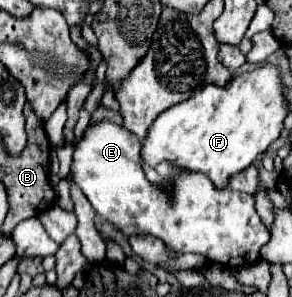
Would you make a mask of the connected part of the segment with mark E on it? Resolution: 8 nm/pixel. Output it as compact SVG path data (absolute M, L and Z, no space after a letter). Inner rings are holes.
M100 121L96 125L88 125L82 139L74 145L74 161L72 161L72 181L80 187L80 191L86 195L90 205L96 213L100 213L104 219L108 219L112 225L116 225L124 235L134 233L150 233L154 237L160 237L168 247L176 249L178 253L198 253L206 255L206 259L226 265L226 267L244 267L260 259L260 249L266 245L266 239L270 239L268 229L262 225L256 209L254 209L254 195L238 193L238 191L218 191L210 179L202 173L188 173L176 169L170 163L164 163L164 175L172 177L172 187L162 189L156 185L150 185L142 171L142 159L140 159L140 139L126 131L122 125Z

